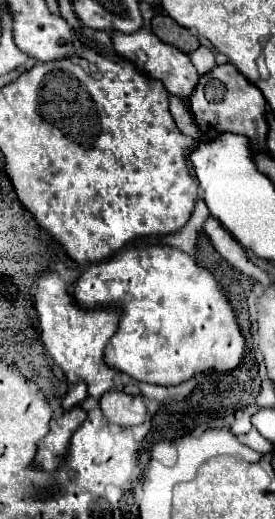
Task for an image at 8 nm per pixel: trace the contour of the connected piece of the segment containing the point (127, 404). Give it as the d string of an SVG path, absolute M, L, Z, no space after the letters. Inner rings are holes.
M109 391L101 397L99 407L109 423L115 423L119 427L131 427L143 423L147 409L145 409L145 399L125 395L121 391Z

